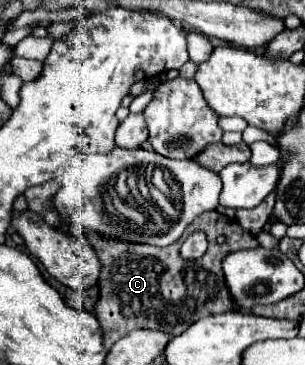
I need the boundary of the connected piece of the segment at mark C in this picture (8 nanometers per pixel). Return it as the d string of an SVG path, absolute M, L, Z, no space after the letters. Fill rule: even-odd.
M205 212L193 224L187 226L183 240L193 232L205 232L209 240L207 252L197 260L183 260L179 248L183 242L175 242L167 248L147 246L147 244L127 244L113 242L101 238L97 234L89 234L87 240L99 254L101 260L101 298L95 306L97 320L105 332L105 348L111 348L119 338L135 328L151 328L163 330L169 336L179 336L193 322L203 316L223 314L239 310L233 302L229 288L225 286L225 276L221 262L227 254L241 248L257 248L257 240L253 234L243 230L237 220L231 220L219 212ZM217 236L227 236L227 242L221 246L215 242Z

